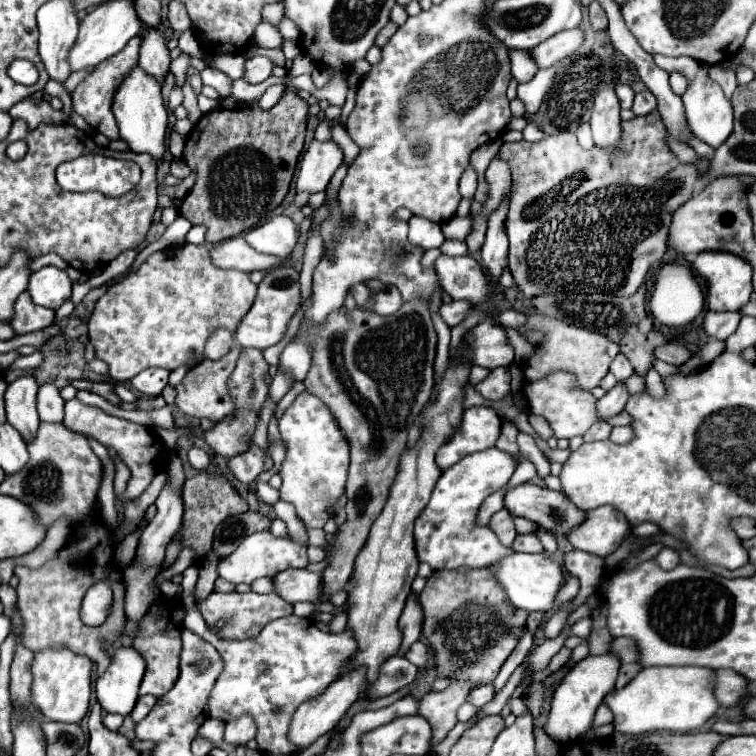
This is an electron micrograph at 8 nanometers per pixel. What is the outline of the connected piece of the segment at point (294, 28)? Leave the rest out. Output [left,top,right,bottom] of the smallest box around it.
[278,19,300,39]

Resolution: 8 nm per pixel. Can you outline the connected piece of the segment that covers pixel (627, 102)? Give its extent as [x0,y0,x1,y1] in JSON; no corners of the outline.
[616,83,634,109]

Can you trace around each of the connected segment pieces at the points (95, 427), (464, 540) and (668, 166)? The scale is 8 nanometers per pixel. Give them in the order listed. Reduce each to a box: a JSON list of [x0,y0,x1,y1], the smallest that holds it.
[[64,399,166,521],[416,447,518,569],[498,111,698,299]]

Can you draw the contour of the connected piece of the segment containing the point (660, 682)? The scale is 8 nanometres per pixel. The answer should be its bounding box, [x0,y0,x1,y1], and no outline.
[604,667,720,735]

